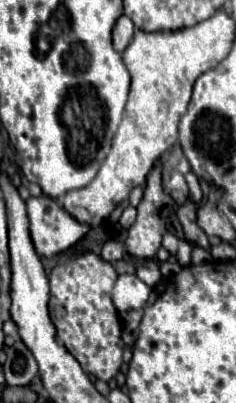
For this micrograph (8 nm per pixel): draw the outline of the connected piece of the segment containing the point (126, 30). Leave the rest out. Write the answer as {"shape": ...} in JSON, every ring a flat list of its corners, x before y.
{"shape":[[120,16,116,26,114,26,114,48,116,52,124,52,124,48,132,42,132,36,134,36,134,24,128,16]]}

